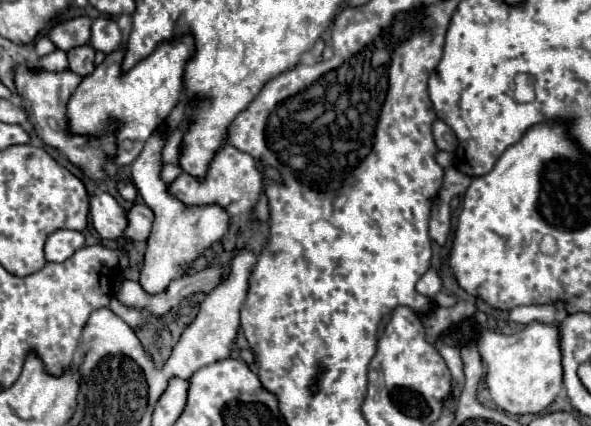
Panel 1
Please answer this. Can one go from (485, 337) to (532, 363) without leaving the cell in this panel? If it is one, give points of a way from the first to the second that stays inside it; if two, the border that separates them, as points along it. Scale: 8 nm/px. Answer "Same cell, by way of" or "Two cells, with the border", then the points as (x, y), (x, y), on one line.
Same cell, by way of (527, 365)

